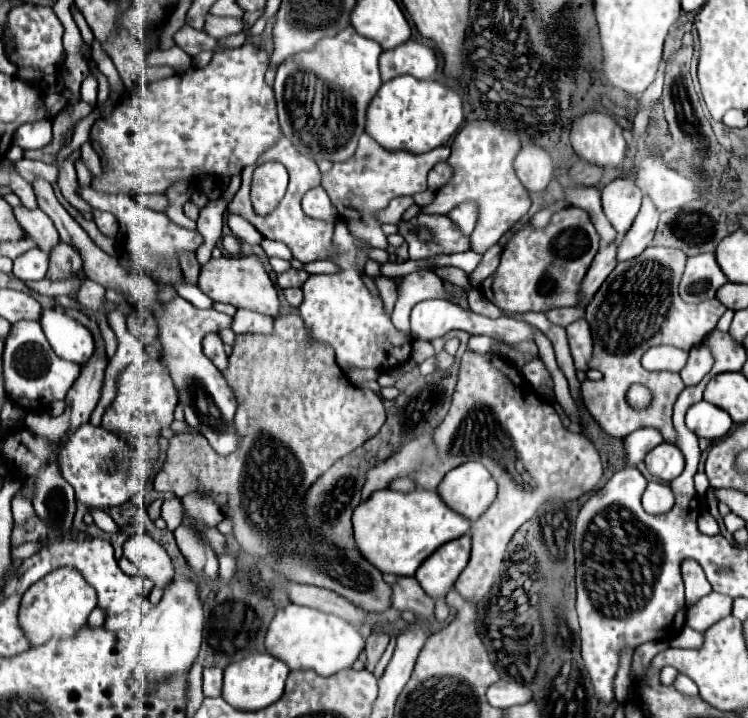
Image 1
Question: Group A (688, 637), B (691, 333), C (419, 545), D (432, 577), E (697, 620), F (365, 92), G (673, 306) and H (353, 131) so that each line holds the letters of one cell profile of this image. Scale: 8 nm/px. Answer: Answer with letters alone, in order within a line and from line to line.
A
B G
C
D
E
F H

